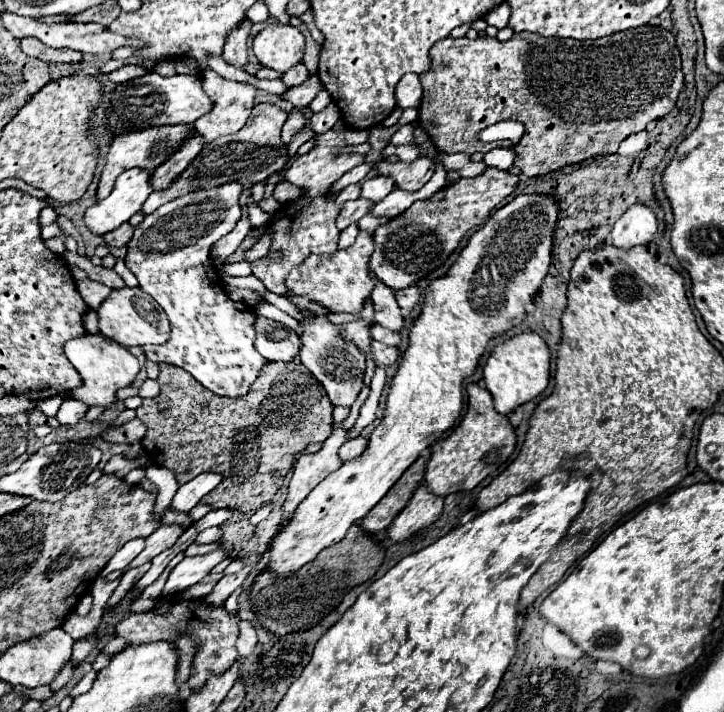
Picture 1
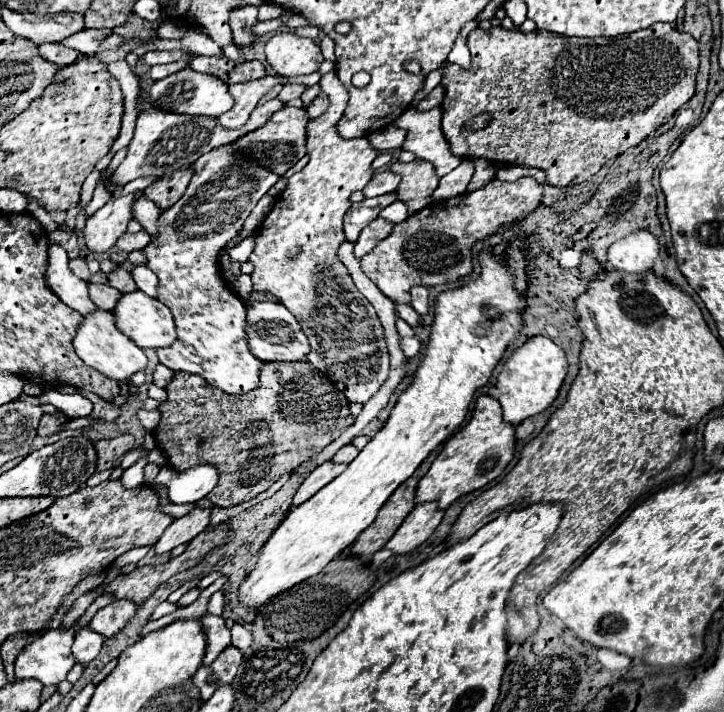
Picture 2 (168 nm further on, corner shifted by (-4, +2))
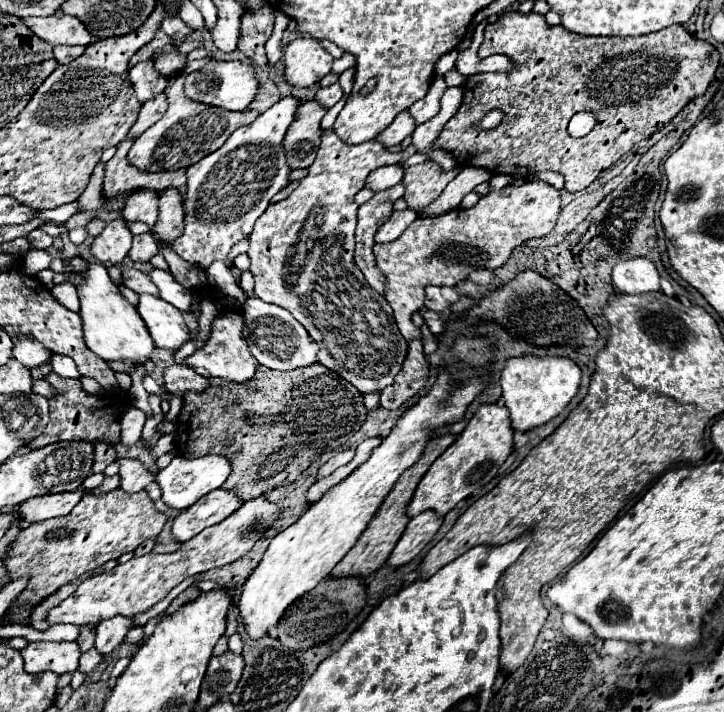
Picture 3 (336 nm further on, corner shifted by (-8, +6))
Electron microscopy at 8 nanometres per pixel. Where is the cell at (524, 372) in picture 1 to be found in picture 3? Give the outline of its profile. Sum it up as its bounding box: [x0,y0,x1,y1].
[501,357,581,431]

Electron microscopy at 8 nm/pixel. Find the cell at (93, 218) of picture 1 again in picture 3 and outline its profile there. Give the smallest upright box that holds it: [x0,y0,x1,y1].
[91,221,131,265]

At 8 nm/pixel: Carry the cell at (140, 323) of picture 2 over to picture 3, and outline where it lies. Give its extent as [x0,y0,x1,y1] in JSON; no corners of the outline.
[137,295,191,351]

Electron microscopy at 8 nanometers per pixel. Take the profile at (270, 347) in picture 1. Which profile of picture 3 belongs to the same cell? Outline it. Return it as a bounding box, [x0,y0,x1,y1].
[243,297,319,371]

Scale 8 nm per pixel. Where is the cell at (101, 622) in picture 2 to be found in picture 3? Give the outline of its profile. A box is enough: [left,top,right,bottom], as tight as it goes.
[95,617,131,655]

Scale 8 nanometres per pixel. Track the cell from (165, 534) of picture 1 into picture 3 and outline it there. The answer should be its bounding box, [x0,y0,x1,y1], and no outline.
[173,489,243,541]

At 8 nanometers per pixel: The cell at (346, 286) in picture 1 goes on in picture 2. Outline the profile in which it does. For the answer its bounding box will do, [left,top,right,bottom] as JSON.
[355,217,393,259]

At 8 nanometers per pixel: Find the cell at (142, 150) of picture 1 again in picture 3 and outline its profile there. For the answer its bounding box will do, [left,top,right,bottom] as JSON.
[127,77,259,173]

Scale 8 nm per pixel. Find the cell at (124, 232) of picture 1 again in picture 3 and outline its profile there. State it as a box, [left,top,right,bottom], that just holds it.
[129,233,157,263]

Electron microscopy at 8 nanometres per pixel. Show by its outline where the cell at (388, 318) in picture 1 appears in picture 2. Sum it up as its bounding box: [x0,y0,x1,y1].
[395,303,419,327]

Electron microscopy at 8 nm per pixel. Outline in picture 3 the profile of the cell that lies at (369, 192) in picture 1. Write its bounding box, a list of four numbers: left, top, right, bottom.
[365,165,405,193]

